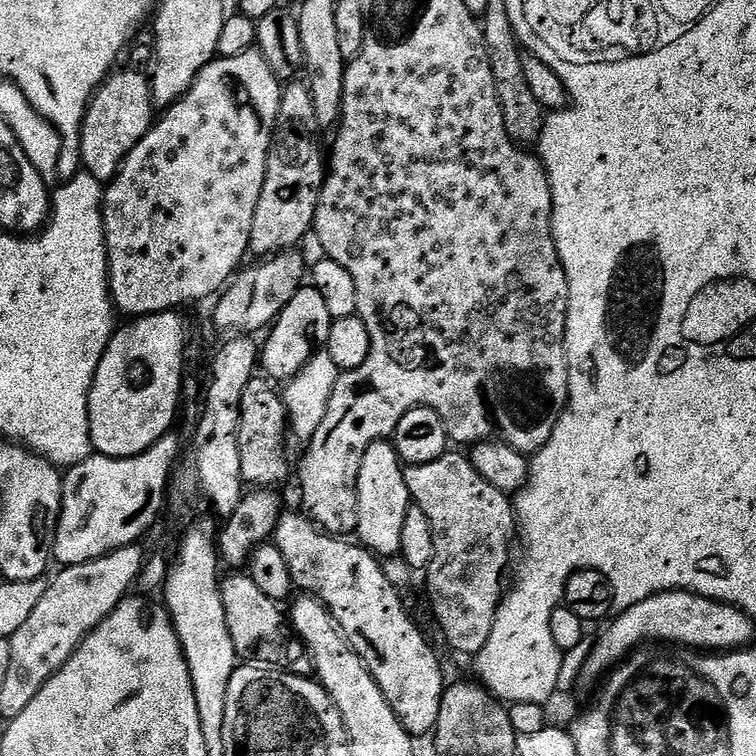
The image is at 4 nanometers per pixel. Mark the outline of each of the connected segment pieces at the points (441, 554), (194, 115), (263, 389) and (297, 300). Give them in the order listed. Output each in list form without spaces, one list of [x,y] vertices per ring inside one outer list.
[[[449,450],[434,462],[407,465],[404,477],[413,505],[426,514],[430,530],[434,530],[434,558],[426,569],[432,616],[454,651],[475,658],[494,630],[496,611],[506,591],[504,575],[512,560],[512,539],[517,539],[518,529],[509,493],[490,486],[474,470],[471,459],[460,452]]]
[[[259,50],[243,52],[237,56],[220,56],[211,60],[197,74],[188,93],[178,102],[174,102],[167,110],[159,113],[158,119],[148,129],[148,133],[140,139],[138,146],[134,146],[134,150],[130,150],[130,154],[117,170],[116,177],[107,181],[104,188],[102,218],[104,219],[104,234],[108,251],[108,294],[113,309],[121,317],[135,318],[159,312],[171,312],[183,309],[183,304],[196,304],[199,300],[206,299],[207,296],[215,297],[235,277],[238,269],[245,263],[245,261],[243,262],[244,256],[249,255],[250,226],[254,226],[254,210],[258,206],[258,198],[262,194],[262,182],[266,182],[266,158],[272,141],[272,127],[276,125],[278,118],[281,91],[281,81],[272,73]]]
[[[262,376],[253,377],[246,384],[239,406],[238,450],[241,455],[242,476],[251,487],[276,488],[288,478],[288,464],[284,458],[284,436],[287,437],[287,412],[281,393]]]
[[[301,286],[294,294],[294,298],[286,302],[286,306],[280,311],[267,333],[268,341],[262,344],[263,371],[265,368],[269,373],[264,372],[276,382],[291,380],[298,374],[298,370],[302,370],[308,359],[316,355],[321,346],[327,345],[332,321],[332,315],[330,310],[326,310],[322,294],[318,294],[318,290],[311,286]]]

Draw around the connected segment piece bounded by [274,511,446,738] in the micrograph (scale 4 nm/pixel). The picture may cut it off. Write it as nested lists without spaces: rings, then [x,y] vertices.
[[[285,511],[276,523],[274,533],[274,543],[278,550],[282,550],[282,558],[286,562],[293,585],[301,593],[315,596],[327,608],[333,625],[346,643],[356,651],[358,658],[374,678],[378,690],[382,690],[390,710],[394,710],[398,722],[407,730],[408,735],[413,738],[431,737],[436,731],[438,710],[442,710],[446,679],[444,680],[440,660],[436,657],[431,642],[424,637],[423,630],[412,621],[411,614],[404,609],[404,602],[396,593],[399,592],[397,585],[392,584],[390,578],[386,578],[383,563],[367,548],[356,542],[351,544],[351,539],[331,536],[313,524],[307,516],[296,512]]]

